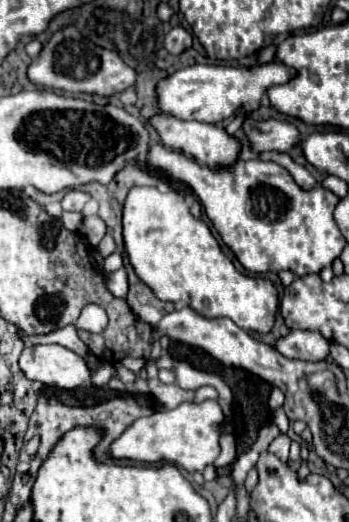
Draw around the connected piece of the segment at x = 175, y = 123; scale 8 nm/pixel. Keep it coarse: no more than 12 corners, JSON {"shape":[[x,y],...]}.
{"shape":[[156,113],[162,143],[212,169],[236,161],[240,141],[200,121]]}

